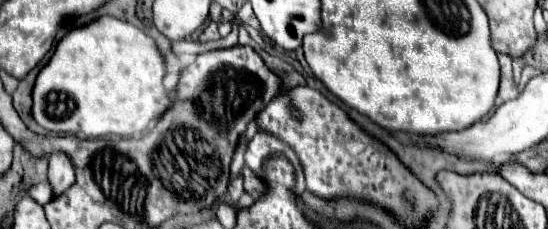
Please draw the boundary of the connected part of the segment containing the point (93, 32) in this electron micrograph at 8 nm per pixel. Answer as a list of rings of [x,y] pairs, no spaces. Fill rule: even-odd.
[[[100,16],[98,20],[72,28],[56,46],[48,64],[40,70],[32,90],[32,116],[50,132],[82,132],[84,136],[104,136],[114,132],[118,136],[138,136],[146,130],[152,118],[168,108],[168,96],[162,86],[164,58],[158,52],[154,40],[136,26],[112,18]]]

